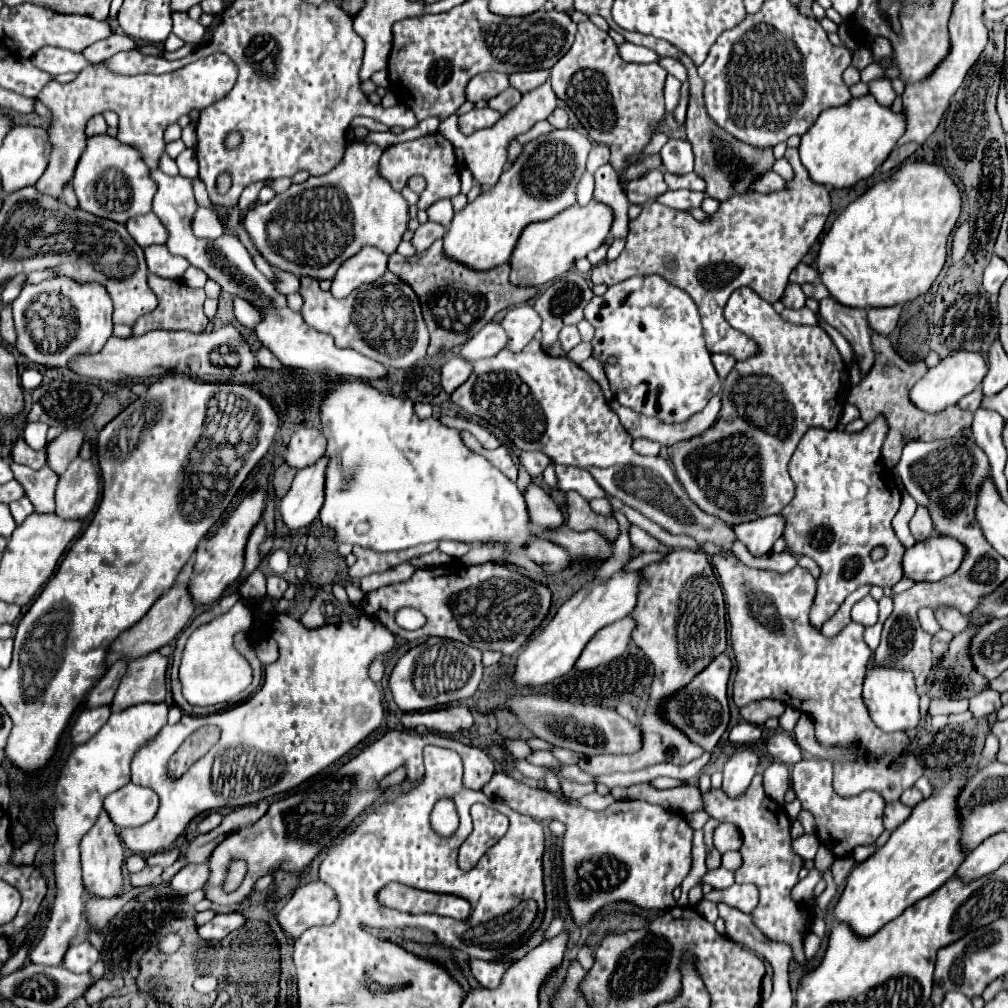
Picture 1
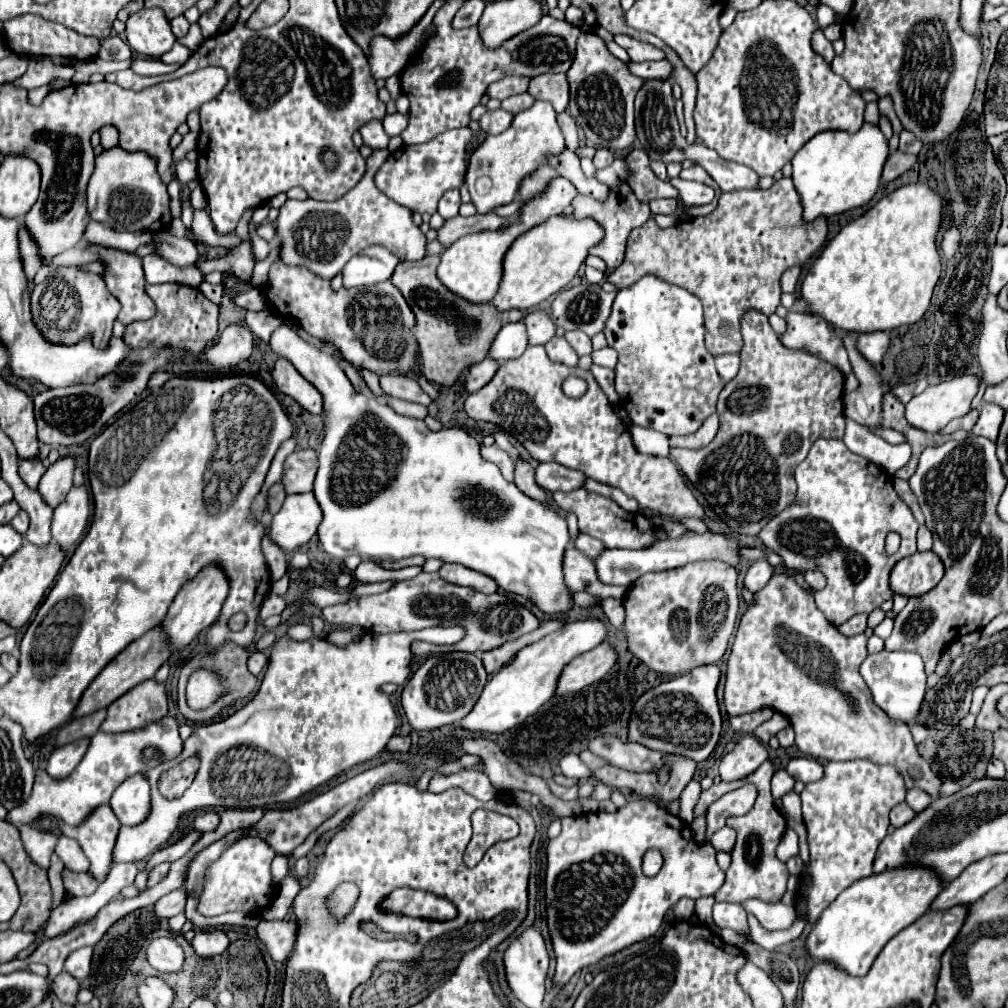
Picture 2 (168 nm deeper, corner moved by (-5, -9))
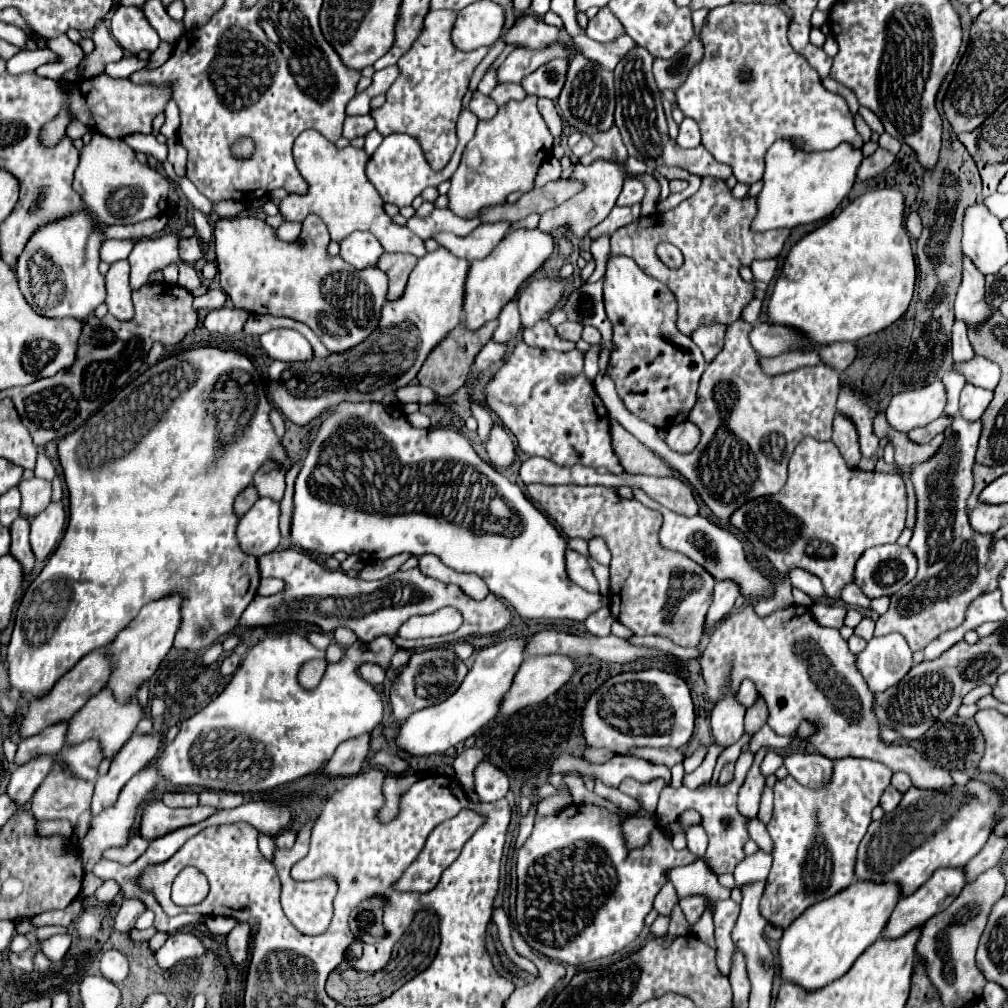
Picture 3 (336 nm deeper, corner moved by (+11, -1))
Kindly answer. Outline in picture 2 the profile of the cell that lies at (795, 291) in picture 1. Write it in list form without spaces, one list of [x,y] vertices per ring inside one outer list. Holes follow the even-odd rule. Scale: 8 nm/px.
[[[790,311],[786,315],[786,321],[788,321],[788,329],[780,337],[786,347],[810,351],[820,359],[826,359],[828,363],[838,367],[844,375],[852,371],[842,337],[836,335],[832,329],[828,329],[828,325],[820,321],[820,317],[808,317],[808,313],[804,311],[800,313]]]

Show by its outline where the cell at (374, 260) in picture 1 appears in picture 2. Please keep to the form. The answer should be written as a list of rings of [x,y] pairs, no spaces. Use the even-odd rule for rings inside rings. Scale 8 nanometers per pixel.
[[[372,245],[360,251],[356,257],[348,261],[342,271],[344,287],[362,287],[362,285],[376,285],[388,281],[398,265],[398,257],[392,255],[388,249],[380,245]]]

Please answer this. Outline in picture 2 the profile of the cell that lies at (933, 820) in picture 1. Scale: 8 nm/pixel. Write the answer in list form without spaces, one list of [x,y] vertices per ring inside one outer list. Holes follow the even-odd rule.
[[[904,865],[850,885],[824,909],[808,935],[808,951],[820,961],[834,961],[850,975],[866,975],[882,947],[902,929],[922,917],[942,891],[944,881],[930,867]]]

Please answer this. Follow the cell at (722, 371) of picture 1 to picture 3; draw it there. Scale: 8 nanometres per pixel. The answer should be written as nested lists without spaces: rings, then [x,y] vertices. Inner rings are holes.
[[[698,325],[690,337],[700,347],[704,359],[710,363],[722,351],[724,333],[726,325]]]

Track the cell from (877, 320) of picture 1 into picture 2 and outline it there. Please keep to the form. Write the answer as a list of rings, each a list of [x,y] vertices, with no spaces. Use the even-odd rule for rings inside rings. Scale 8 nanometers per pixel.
[[[868,333],[868,337],[858,337],[858,351],[874,365],[880,365],[886,349],[890,347],[890,333]]]

